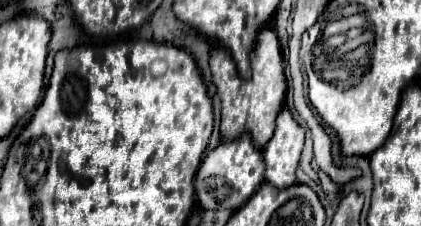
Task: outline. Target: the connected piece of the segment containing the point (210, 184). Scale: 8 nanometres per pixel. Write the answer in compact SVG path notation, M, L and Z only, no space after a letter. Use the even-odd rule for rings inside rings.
M242 136L232 142L222 142L218 148L206 154L200 170L196 174L196 198L202 208L208 210L238 210L246 200L258 190L264 182L264 160L262 152L258 152L250 140L250 136Z

